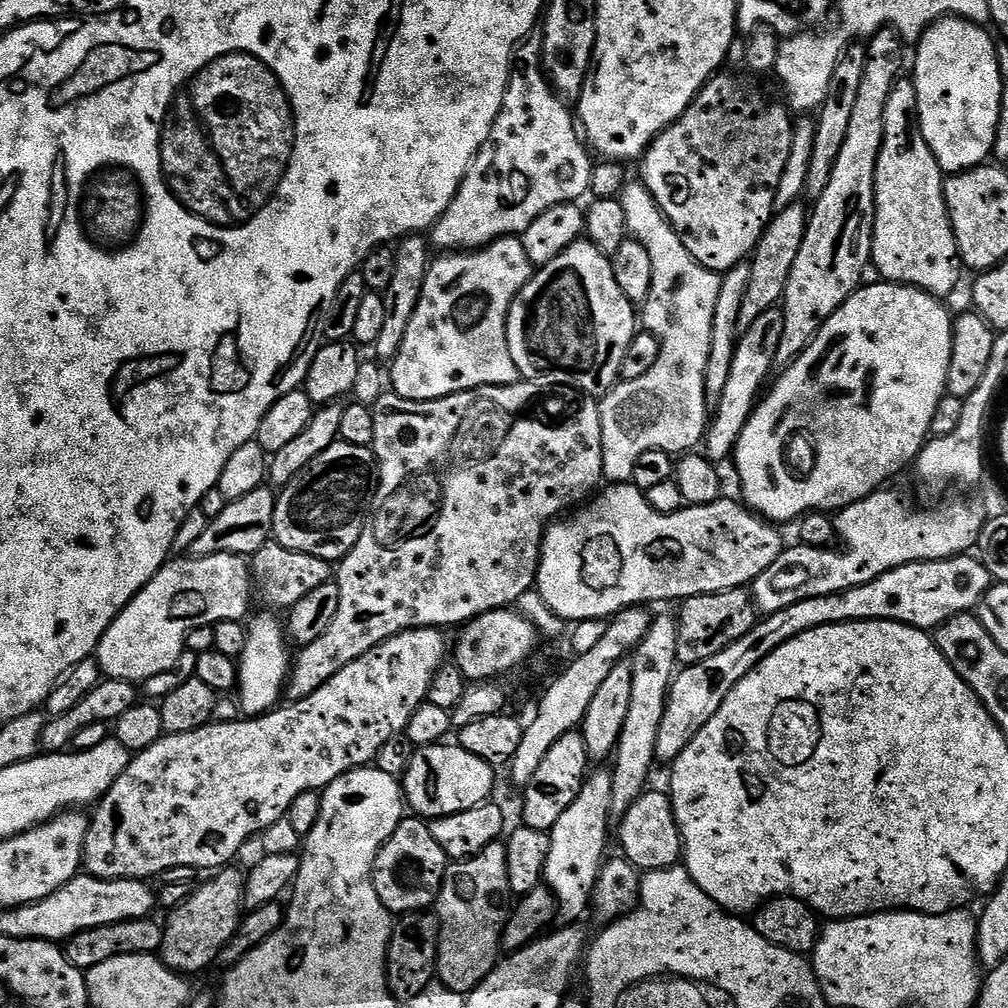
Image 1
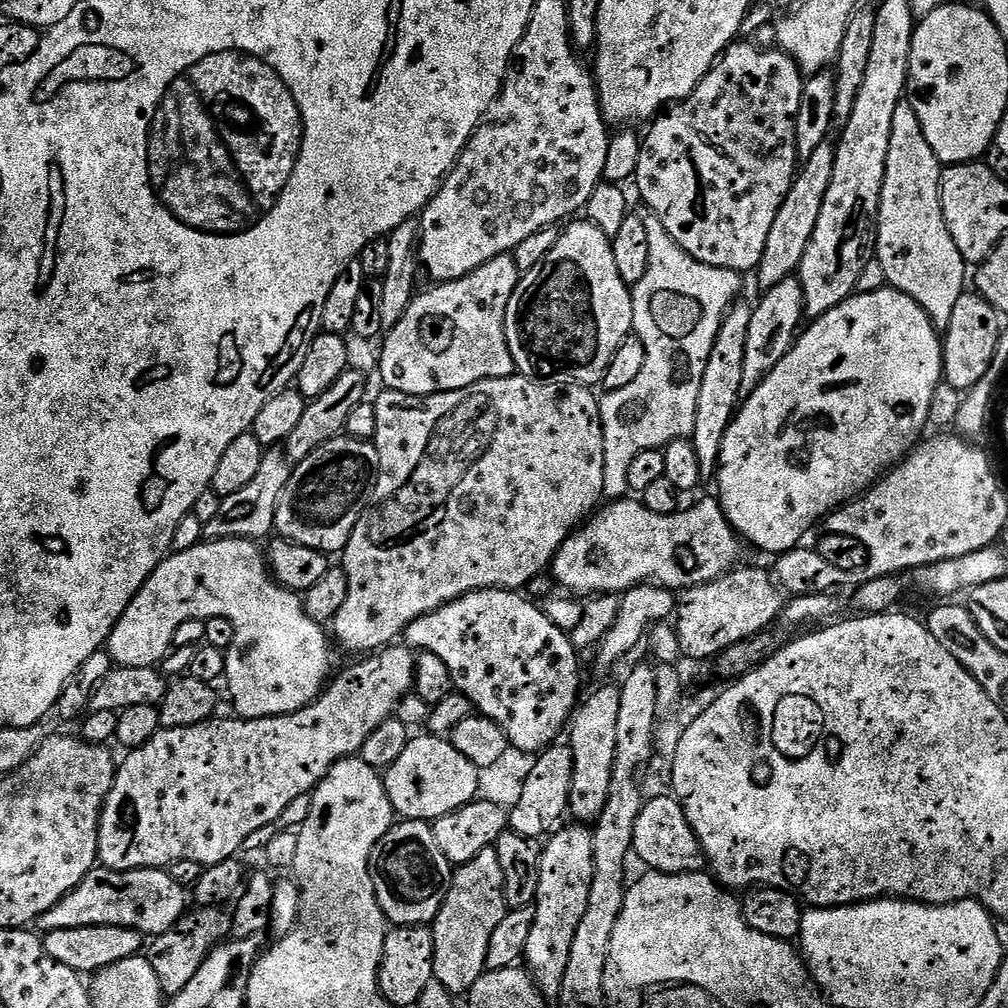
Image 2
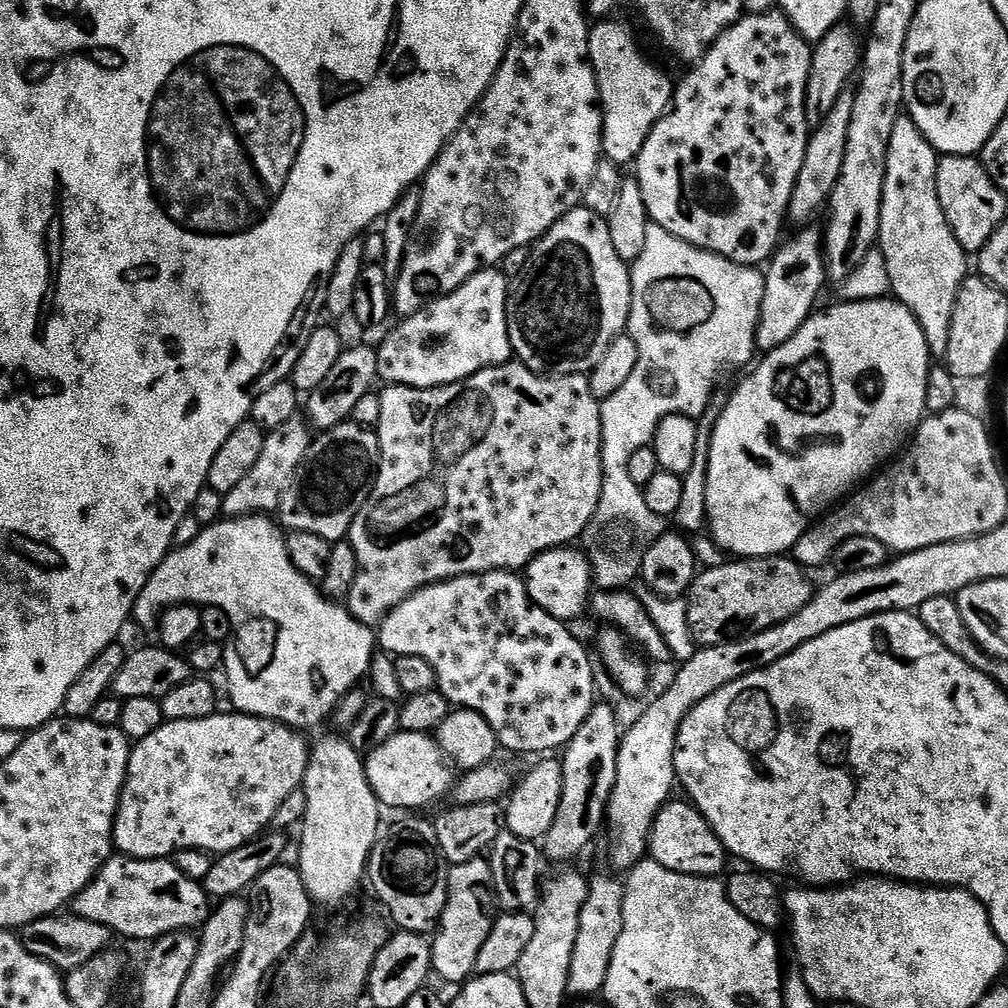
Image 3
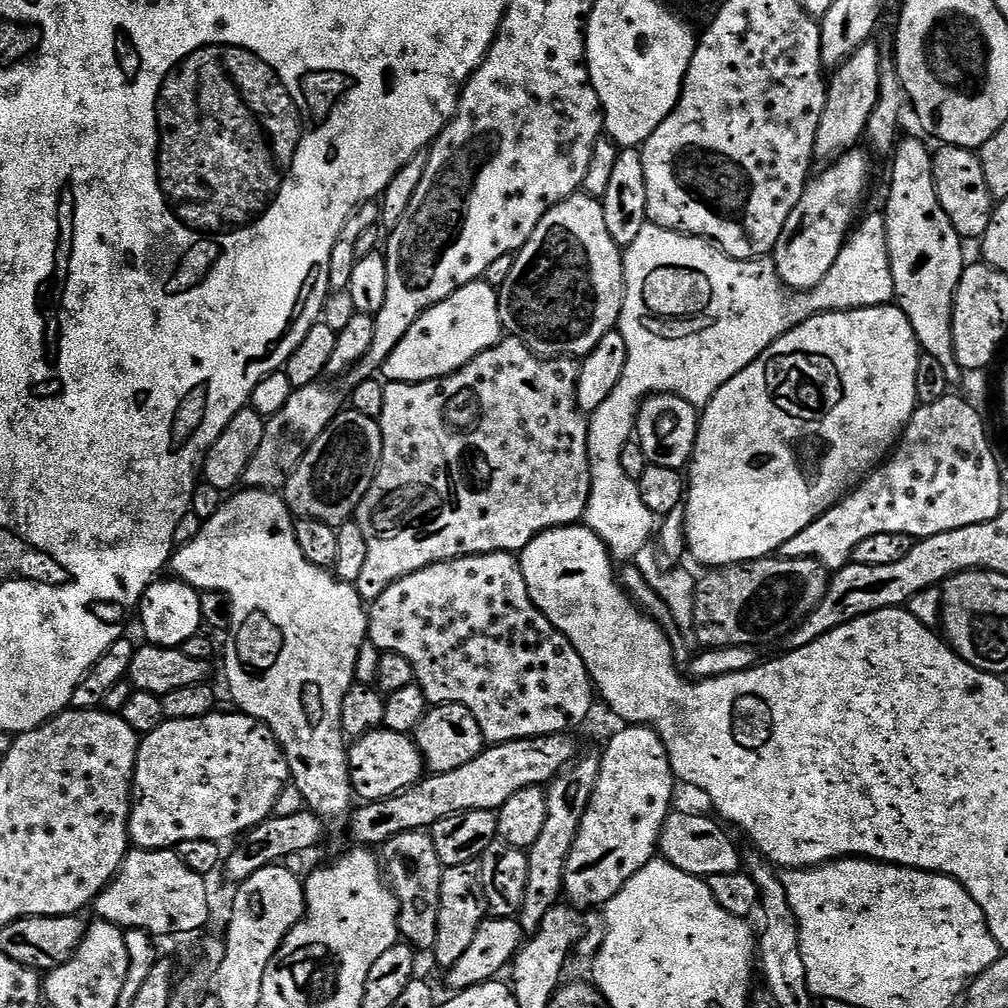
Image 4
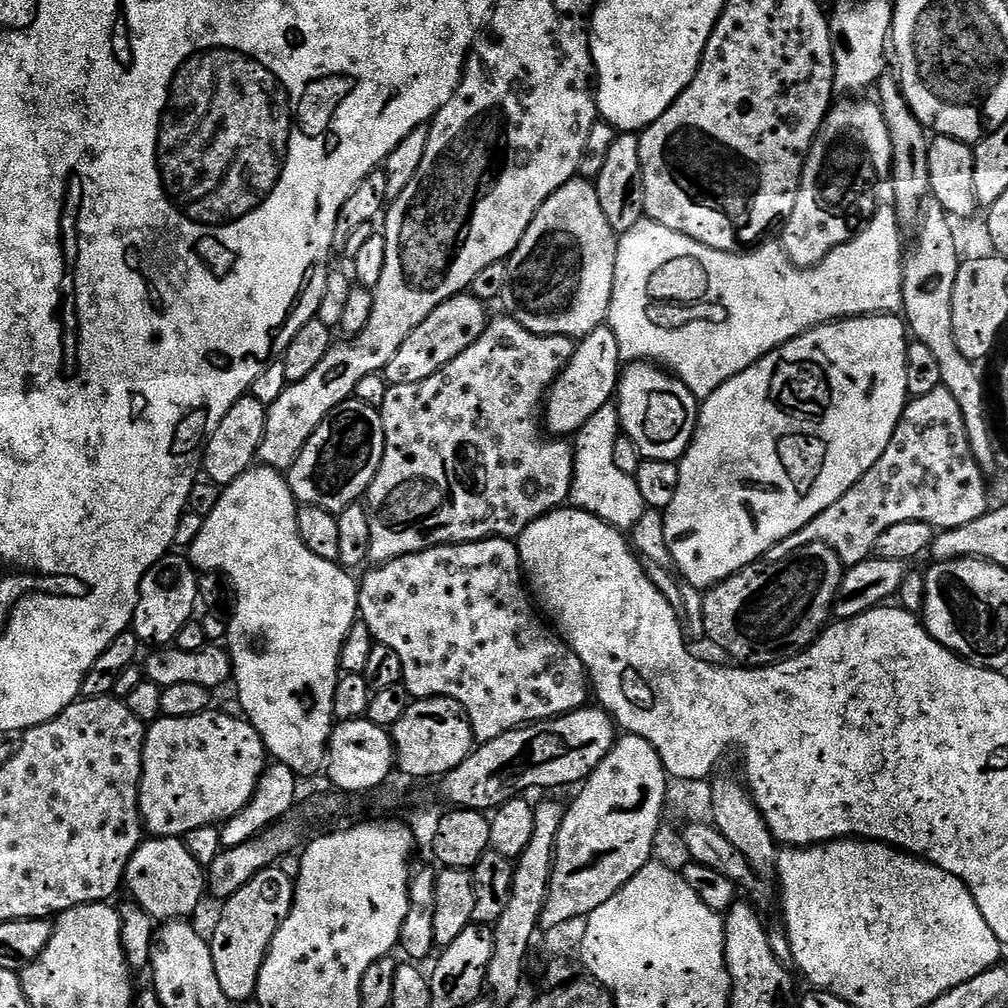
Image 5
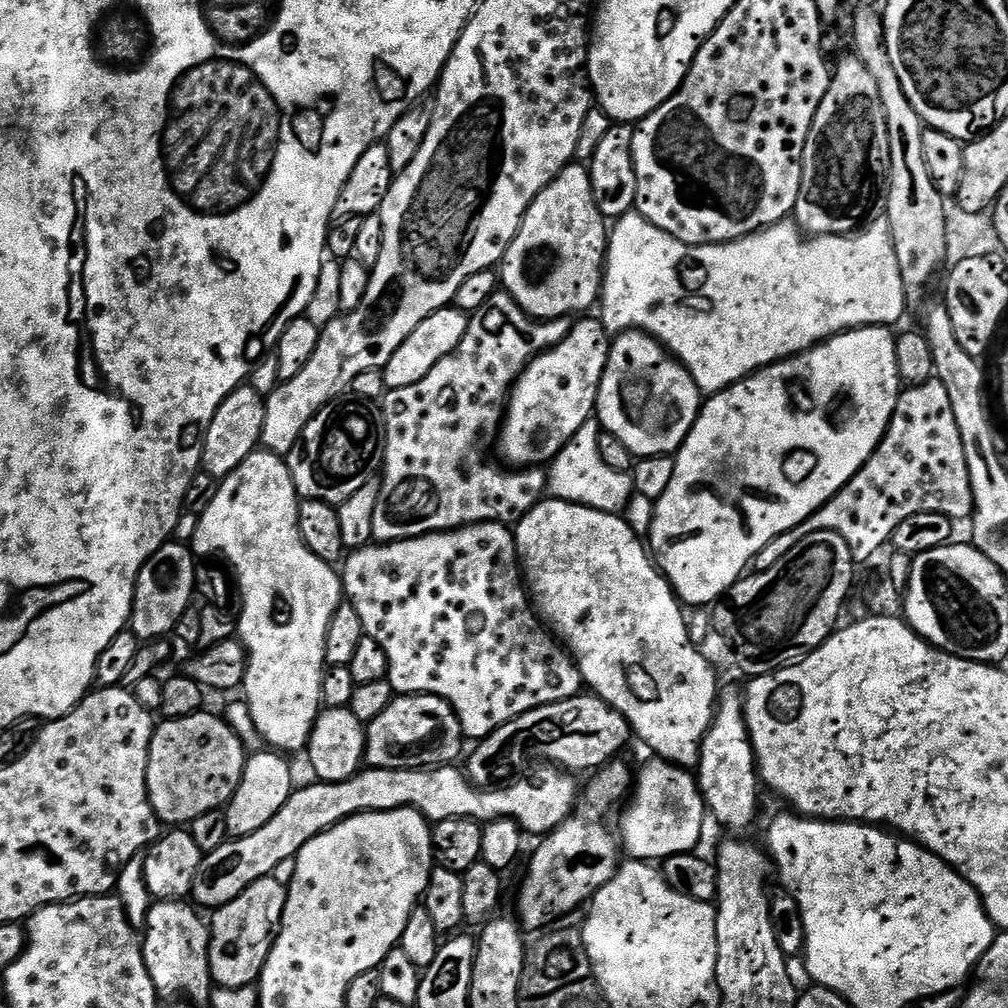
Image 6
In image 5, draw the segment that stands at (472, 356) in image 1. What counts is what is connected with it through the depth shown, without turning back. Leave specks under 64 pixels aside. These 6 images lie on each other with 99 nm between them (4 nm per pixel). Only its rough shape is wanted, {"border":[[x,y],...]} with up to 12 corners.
{"border":[[471,294],[451,296],[398,346],[389,385],[422,383],[484,332]]}

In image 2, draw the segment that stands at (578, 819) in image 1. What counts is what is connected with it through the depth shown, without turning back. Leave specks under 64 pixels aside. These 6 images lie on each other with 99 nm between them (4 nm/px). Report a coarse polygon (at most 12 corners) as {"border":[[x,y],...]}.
{"border":[[591,831],[543,845],[523,954],[536,989],[560,999],[594,878]]}

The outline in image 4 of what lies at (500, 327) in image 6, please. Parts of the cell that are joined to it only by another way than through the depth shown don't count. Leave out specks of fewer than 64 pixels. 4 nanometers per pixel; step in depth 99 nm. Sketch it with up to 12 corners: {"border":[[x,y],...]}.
{"border":[[580,364],[384,384],[366,602],[583,521]]}

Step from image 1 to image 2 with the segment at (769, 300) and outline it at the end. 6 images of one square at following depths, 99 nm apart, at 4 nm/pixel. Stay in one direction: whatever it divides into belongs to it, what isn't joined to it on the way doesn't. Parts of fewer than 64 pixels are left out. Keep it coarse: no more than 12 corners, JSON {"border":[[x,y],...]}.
{"border":[[835,147],[799,167],[754,270],[761,289],[797,275],[814,238]]}

